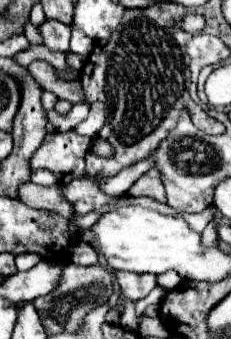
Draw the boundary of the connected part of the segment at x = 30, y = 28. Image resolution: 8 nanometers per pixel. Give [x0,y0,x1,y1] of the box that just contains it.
[24,19,43,45]

